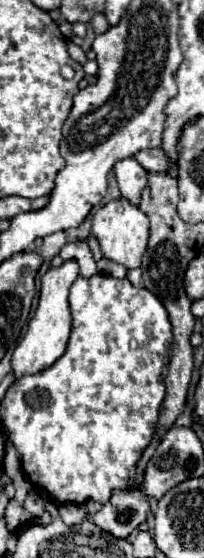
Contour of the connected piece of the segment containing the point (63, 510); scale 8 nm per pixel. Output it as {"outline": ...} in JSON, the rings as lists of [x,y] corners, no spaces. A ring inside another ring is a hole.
{"outline":[[[60,504],[60,516],[68,526],[76,526],[88,518],[84,504]]]}

